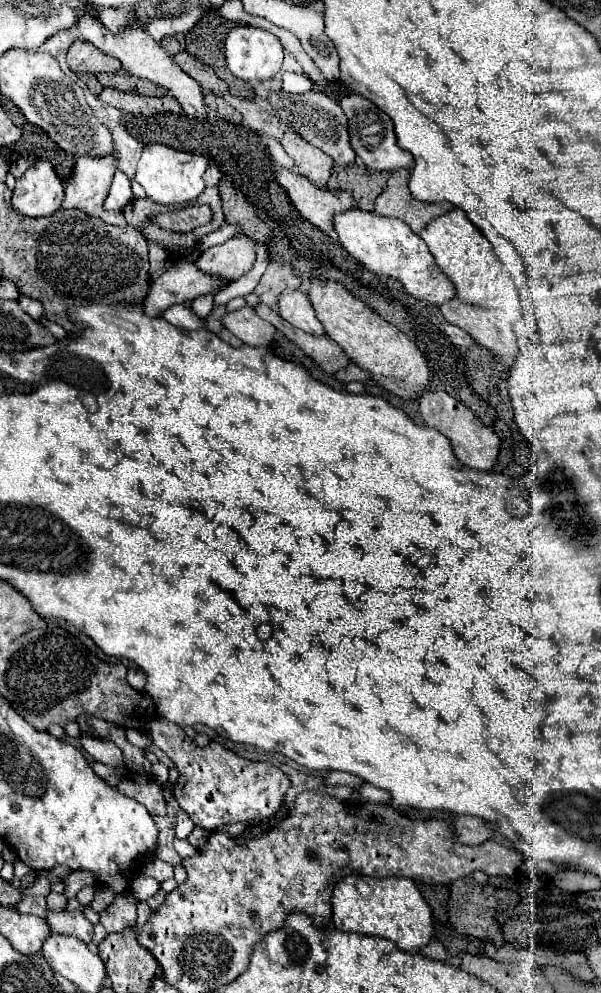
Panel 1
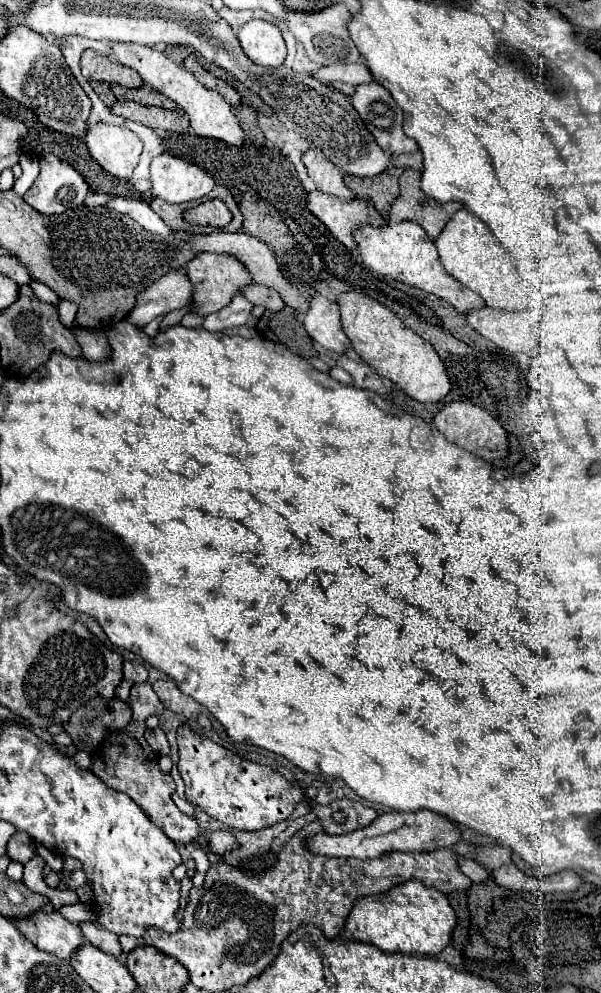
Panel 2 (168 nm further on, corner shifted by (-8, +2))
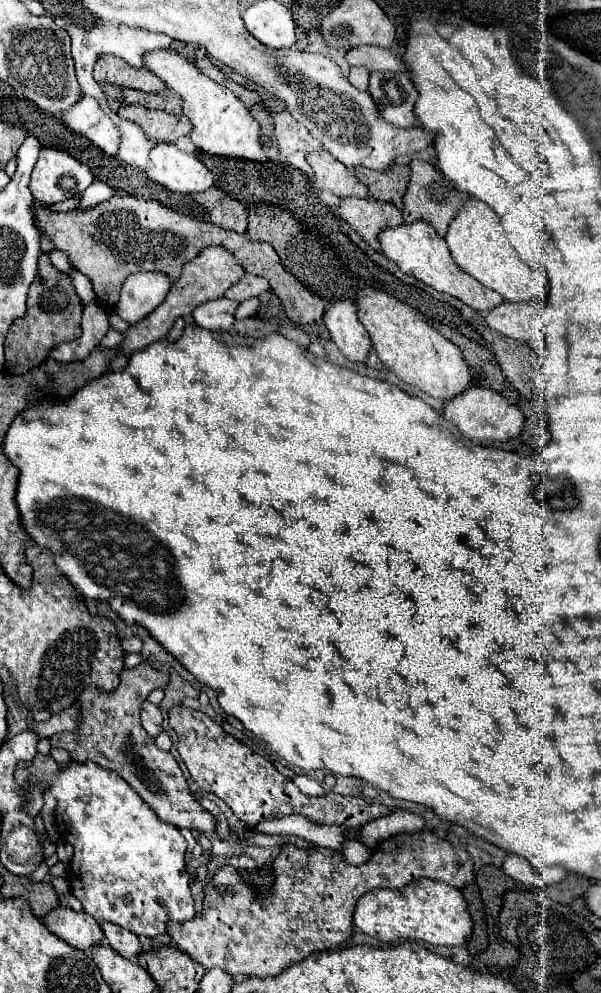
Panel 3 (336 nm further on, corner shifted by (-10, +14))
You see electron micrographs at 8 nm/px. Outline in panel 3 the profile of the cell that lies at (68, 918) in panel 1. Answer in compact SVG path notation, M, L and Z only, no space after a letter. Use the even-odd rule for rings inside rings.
M108 921L102 923L102 931L104 931L108 945L112 945L112 949L116 949L122 957L132 959L132 957L140 955L142 945L140 945L140 939L136 933L130 933L128 929L122 929L120 925L114 925Z

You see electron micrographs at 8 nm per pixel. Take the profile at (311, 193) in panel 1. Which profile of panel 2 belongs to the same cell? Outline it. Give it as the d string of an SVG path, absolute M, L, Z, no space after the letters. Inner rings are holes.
M314 191L308 195L308 209L330 229L330 233L342 241L348 249L356 247L354 231L362 225L384 225L384 217L374 209L368 199L340 201L338 197Z

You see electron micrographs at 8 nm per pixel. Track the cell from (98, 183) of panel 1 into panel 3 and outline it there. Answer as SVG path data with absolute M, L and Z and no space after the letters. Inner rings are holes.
M82 97L70 111L64 113L66 125L90 139L96 147L100 147L108 155L118 155L120 149L120 129L112 123L112 119L100 109L98 101L92 97Z

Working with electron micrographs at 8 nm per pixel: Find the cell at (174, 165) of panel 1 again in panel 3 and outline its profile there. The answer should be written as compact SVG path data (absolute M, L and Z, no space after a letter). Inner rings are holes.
M158 143L150 151L150 161L152 161L152 165L148 169L148 177L152 181L164 185L170 191L176 191L176 193L198 193L198 191L206 191L214 183L212 171L204 163L200 163L196 155L184 153L174 143Z

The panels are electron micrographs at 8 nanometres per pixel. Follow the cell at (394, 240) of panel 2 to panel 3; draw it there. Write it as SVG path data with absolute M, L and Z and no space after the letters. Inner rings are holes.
M426 221L402 223L398 227L384 229L378 235L378 243L380 243L380 251L390 261L394 261L404 273L414 275L416 279L424 281L426 285L434 287L436 291L444 291L444 293L460 299L462 303L466 303L474 311L488 311L488 309L492 309L492 307L496 307L496 305L500 305L504 301L496 291L486 289L480 281L476 281L474 277L470 277L466 271L462 271L452 261L450 251L446 247L446 241L442 237L438 237L436 229L432 225L428 225Z

